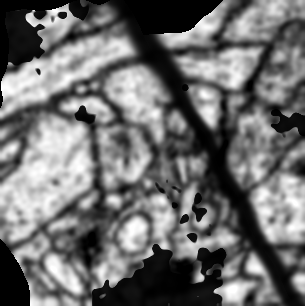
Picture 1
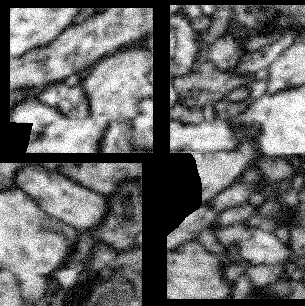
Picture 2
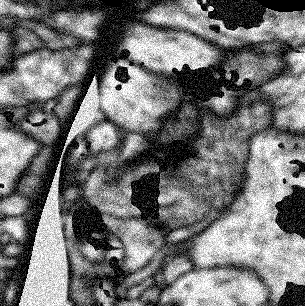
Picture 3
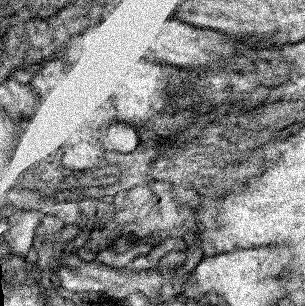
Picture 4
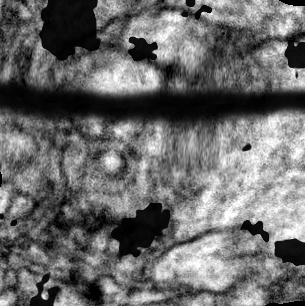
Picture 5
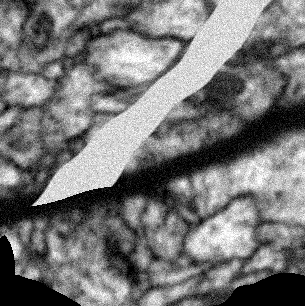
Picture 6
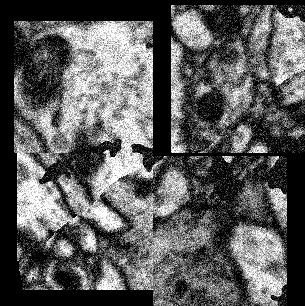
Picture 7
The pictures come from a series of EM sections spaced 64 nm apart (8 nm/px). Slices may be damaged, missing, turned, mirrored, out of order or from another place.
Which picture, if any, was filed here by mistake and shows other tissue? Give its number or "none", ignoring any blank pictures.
7

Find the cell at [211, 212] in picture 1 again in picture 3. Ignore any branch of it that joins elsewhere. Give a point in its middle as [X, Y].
[141, 245]

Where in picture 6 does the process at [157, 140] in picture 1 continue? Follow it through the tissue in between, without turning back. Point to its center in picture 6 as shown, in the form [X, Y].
[67, 114]

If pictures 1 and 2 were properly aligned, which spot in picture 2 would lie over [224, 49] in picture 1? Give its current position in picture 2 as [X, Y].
[84, 188]

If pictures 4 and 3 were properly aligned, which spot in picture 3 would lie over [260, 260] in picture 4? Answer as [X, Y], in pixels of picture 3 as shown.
[220, 281]

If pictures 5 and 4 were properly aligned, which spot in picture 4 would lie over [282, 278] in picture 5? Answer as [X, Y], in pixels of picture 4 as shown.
[304, 303]

